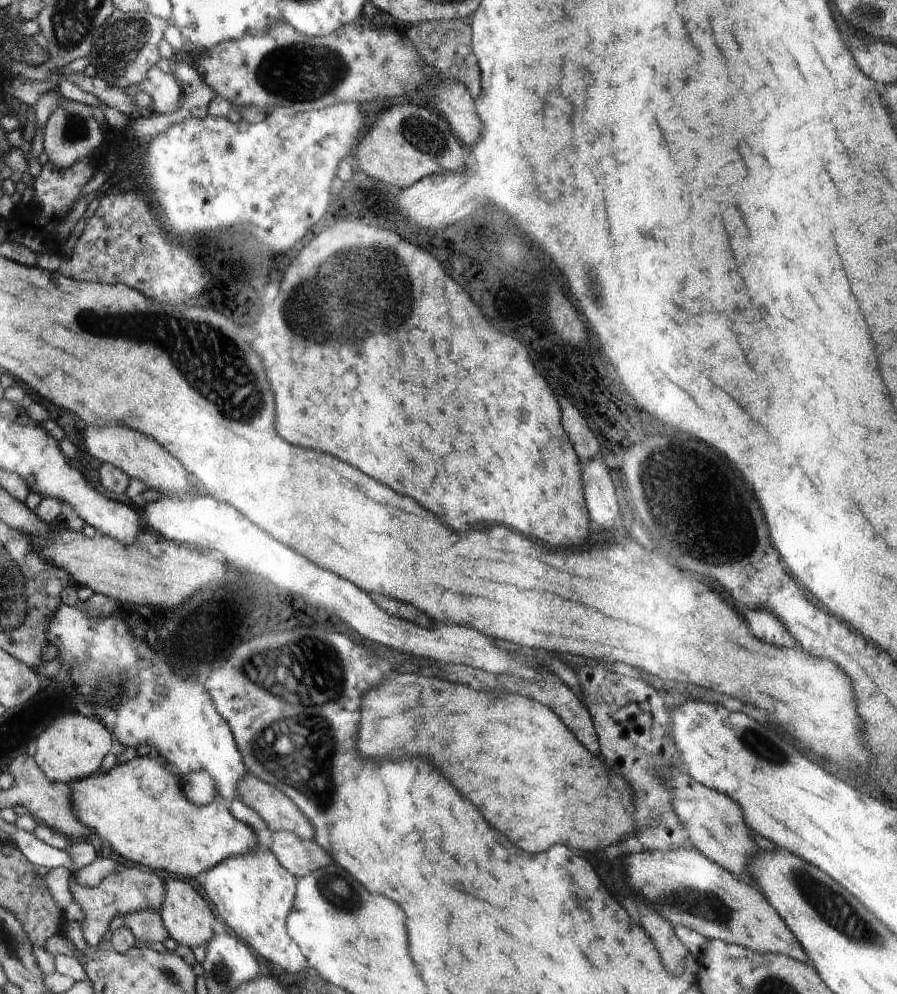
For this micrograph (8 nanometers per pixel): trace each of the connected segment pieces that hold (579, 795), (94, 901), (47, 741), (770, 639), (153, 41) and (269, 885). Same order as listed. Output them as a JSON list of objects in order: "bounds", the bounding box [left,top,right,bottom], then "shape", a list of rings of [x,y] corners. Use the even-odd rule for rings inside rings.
[{"bounds":[358,672,635,852],"shape":[[[394,672],[390,680],[378,686],[378,690],[372,690],[366,694],[366,698],[362,698],[358,750],[368,758],[424,756],[424,752],[430,754],[436,762],[440,762],[436,766],[442,768],[456,790],[478,806],[490,826],[526,852],[544,852],[554,844],[594,852],[634,836],[635,806],[629,782],[623,776],[612,775],[604,758],[594,756],[548,705],[521,694],[504,690],[500,692],[502,694],[476,692],[468,686],[450,684],[446,680],[438,682],[438,678]]]},{"bounds":[70,864,166,948],"shape":[[[120,864],[120,870],[109,874],[96,888],[81,886],[76,882],[73,874],[70,876],[70,892],[73,900],[83,911],[84,924],[82,931],[84,939],[92,948],[98,948],[103,935],[109,930],[109,923],[117,916],[126,916],[138,910],[154,910],[159,912],[166,896],[166,881],[160,880],[160,876],[154,872],[146,872],[138,868]]]},{"bounds":[33,712,112,785],"shape":[[[65,712],[40,734],[33,759],[50,782],[70,785],[82,778],[94,776],[94,772],[100,770],[104,754],[110,750],[110,746],[112,736],[104,730],[104,724],[100,719],[86,718],[77,712]]]},{"bounds":[746,610,796,648],"shape":[[[746,610],[748,616],[748,624],[750,630],[756,638],[768,642],[768,644],[776,644],[776,646],[788,646],[792,648],[796,642],[790,636],[790,632],[782,626],[782,622],[776,620],[774,614],[770,614],[768,610]]]},{"bounds":[88,10,171,91],"shape":[[[114,10],[108,20],[96,30],[93,49],[88,57],[90,65],[97,70],[97,77],[107,77],[106,84],[118,86],[124,91],[144,82],[148,72],[161,60],[159,45],[164,30],[170,24],[171,22],[144,11],[124,13]]]},{"bounds":[204,846,306,972],"shape":[[[256,846],[244,854],[236,854],[214,866],[204,880],[204,890],[220,918],[234,934],[254,948],[262,958],[278,964],[286,972],[302,972],[306,958],[298,944],[286,934],[286,916],[294,904],[294,876],[285,870],[270,849]]]}]

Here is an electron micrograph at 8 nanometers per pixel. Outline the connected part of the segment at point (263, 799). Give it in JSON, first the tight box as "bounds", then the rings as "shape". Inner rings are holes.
{"bounds":[236,773,314,839],"shape":[[[246,773],[236,786],[238,799],[260,814],[270,831],[289,831],[302,839],[312,839],[314,828],[300,808],[278,788]]]}

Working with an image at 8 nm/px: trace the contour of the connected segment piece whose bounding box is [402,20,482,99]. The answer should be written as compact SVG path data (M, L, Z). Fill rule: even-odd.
M462 20L449 21L420 21L412 28L402 30L408 43L412 44L418 54L430 64L430 68L438 74L442 74L444 79L456 79L469 90L472 98L477 98L480 94L480 68L474 52L472 52L472 40L470 40L470 26Z

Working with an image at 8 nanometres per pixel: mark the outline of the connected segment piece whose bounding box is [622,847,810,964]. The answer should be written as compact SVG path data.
M696 847L641 851L622 857L628 886L672 926L678 924L707 939L742 945L757 953L776 953L810 962L783 918L758 888L710 860Z

